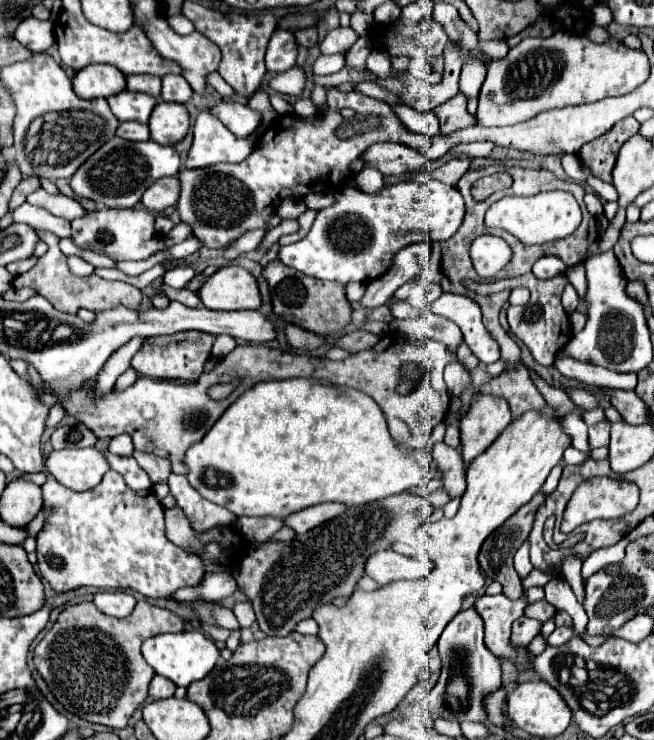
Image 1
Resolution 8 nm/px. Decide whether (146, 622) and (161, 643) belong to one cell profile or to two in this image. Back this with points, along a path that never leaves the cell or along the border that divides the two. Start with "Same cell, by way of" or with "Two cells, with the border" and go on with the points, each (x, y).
Two cells, with the border (156, 675), (156, 671), (142, 656), (142, 644), (148, 638), (156, 636), (156, 634), (185, 631)

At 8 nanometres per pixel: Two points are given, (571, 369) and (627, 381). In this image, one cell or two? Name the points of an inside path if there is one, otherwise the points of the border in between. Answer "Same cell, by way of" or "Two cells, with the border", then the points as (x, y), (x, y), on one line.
Same cell, by way of (599, 377)

